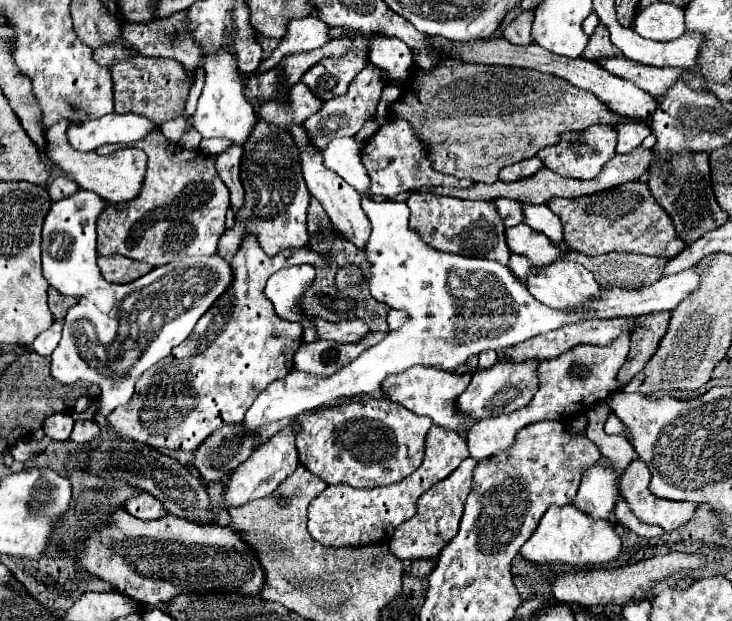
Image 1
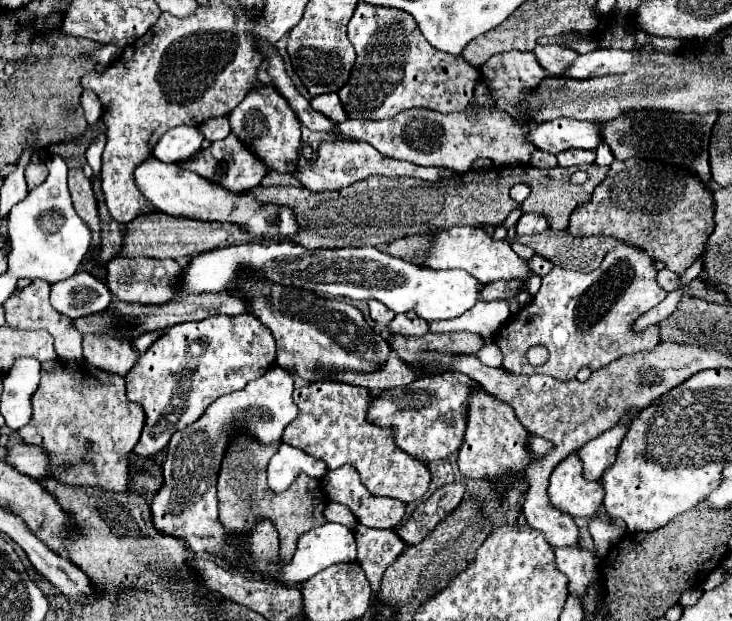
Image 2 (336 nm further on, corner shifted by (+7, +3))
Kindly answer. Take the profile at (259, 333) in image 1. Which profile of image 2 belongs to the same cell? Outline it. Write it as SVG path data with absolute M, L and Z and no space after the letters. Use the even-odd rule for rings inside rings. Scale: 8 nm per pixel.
M248 314L212 316L200 322L170 326L126 374L128 400L142 404L146 412L144 432L134 454L148 458L160 452L174 432L194 424L220 396L236 392L250 380L260 378L274 360L276 344L272 334L260 320Z

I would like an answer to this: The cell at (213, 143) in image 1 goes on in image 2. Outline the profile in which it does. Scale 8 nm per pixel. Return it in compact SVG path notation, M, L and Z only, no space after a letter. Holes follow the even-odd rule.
M216 118L216 120L208 120L206 124L202 124L200 130L206 140L216 142L230 134L230 124L228 124L228 118Z

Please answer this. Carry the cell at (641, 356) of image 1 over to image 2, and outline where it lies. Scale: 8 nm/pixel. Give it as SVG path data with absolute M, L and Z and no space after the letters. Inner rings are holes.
M630 158L622 162L614 160L606 180L594 190L590 204L586 204L584 208L576 208L576 212L572 214L568 230L572 232L572 236L604 234L616 236L622 242L636 244L638 248L644 248L644 252L648 252L656 262L664 262L668 270L682 276L706 248L704 240L708 240L714 228L712 208L712 190L688 170L680 170L678 174L670 168L664 168L662 164L640 158Z

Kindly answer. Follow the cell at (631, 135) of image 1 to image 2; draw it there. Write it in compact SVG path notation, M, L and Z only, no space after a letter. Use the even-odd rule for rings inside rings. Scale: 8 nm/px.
M556 118L550 122L532 124L528 142L538 150L550 154L560 154L570 148L596 150L602 144L596 124L572 118Z

